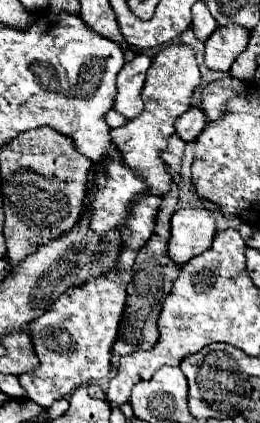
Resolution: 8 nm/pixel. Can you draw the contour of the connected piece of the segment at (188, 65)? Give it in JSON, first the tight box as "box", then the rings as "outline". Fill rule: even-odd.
{"box":[111,43,201,195],"outline":[[[171,43],[169,47],[163,47],[153,57],[153,63],[147,71],[143,87],[143,103],[145,103],[143,113],[127,121],[123,127],[111,131],[115,145],[123,153],[125,165],[133,167],[133,171],[139,173],[139,177],[147,183],[149,193],[153,195],[165,195],[171,191],[171,175],[165,171],[165,163],[161,161],[159,153],[161,149],[165,149],[169,137],[175,133],[173,129],[175,119],[191,107],[191,95],[195,93],[199,83],[201,83],[201,73],[193,49],[183,43]]]}

